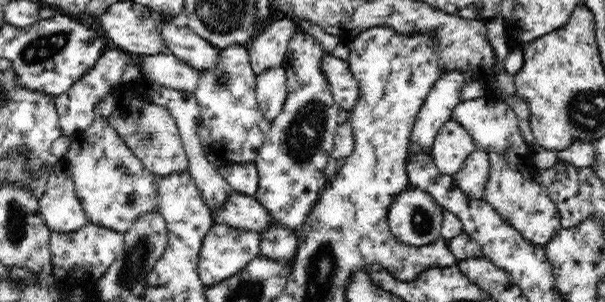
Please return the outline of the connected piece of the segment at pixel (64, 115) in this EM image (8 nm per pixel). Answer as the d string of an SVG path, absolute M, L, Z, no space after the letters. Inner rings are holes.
M110 48L104 50L96 60L91 70L88 70L80 79L70 86L70 91L60 95L52 96L58 112L60 128L65 136L71 137L75 132L82 133L89 129L98 116L94 109L102 99L106 99L108 94L117 93L119 87L120 75L123 69L126 69L130 57L120 48Z

